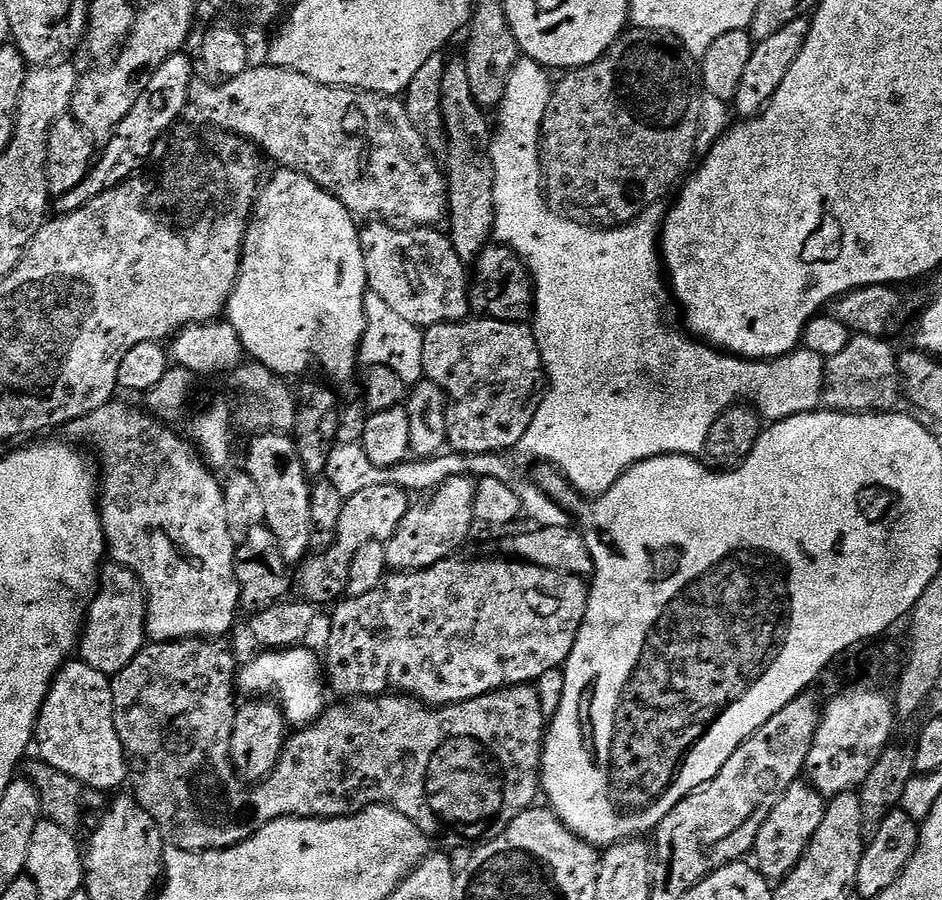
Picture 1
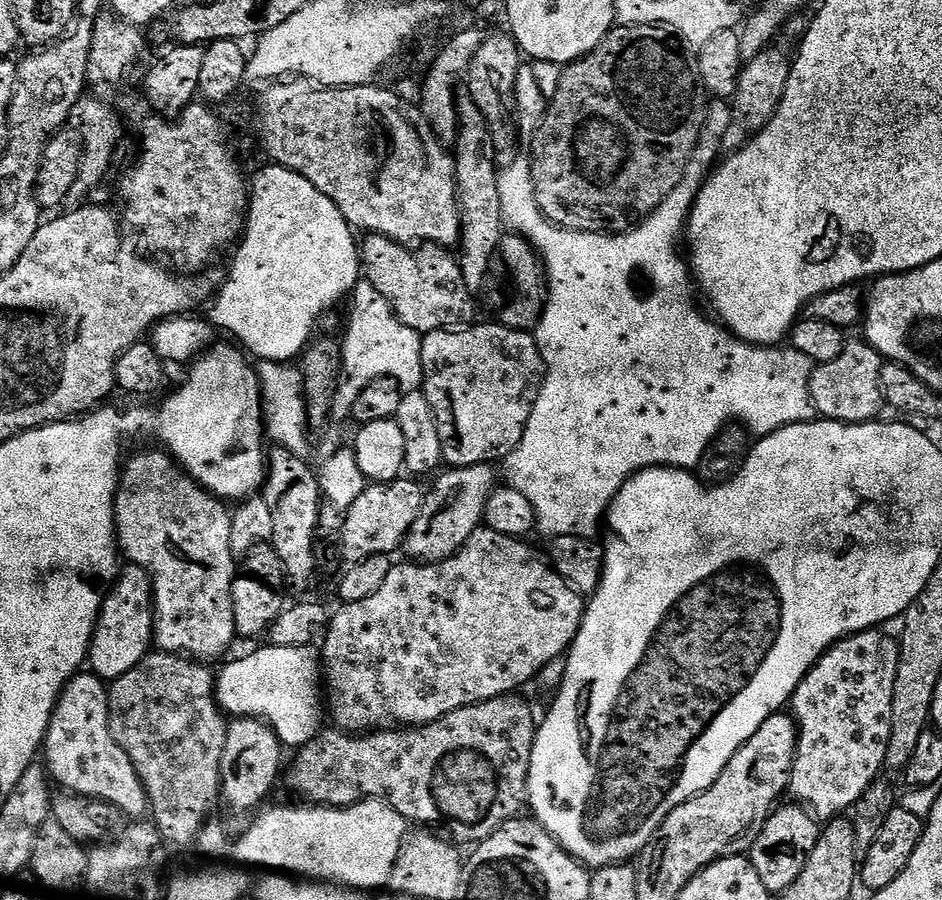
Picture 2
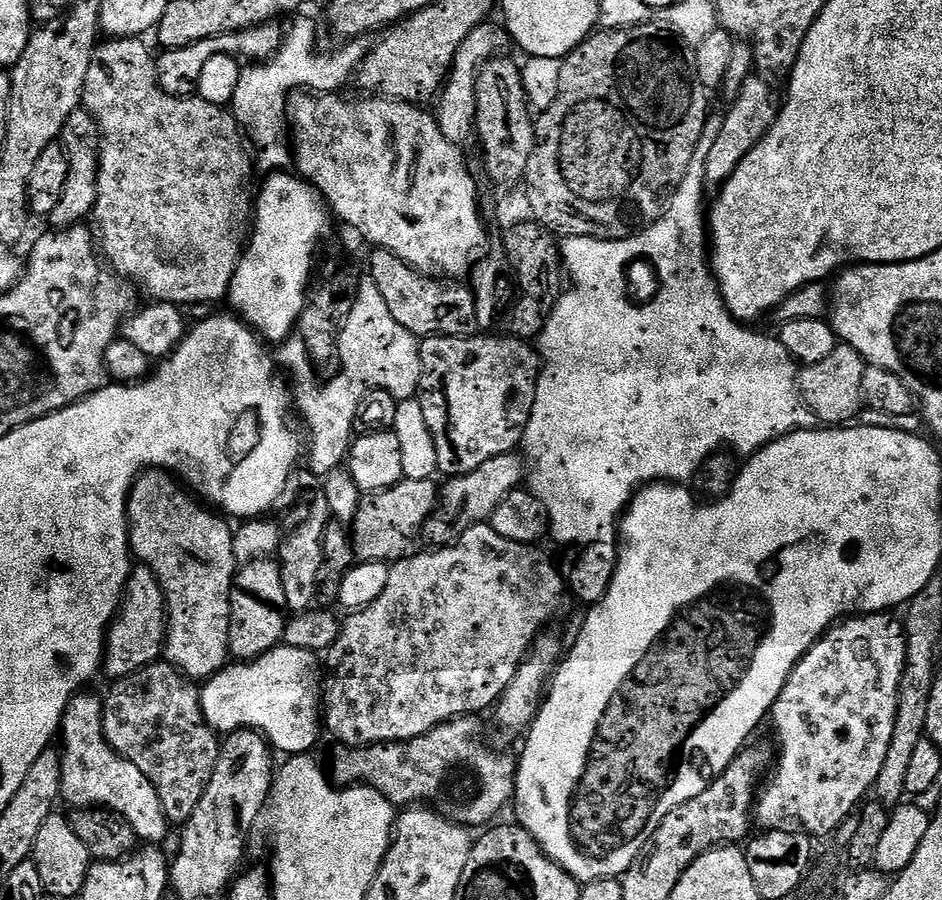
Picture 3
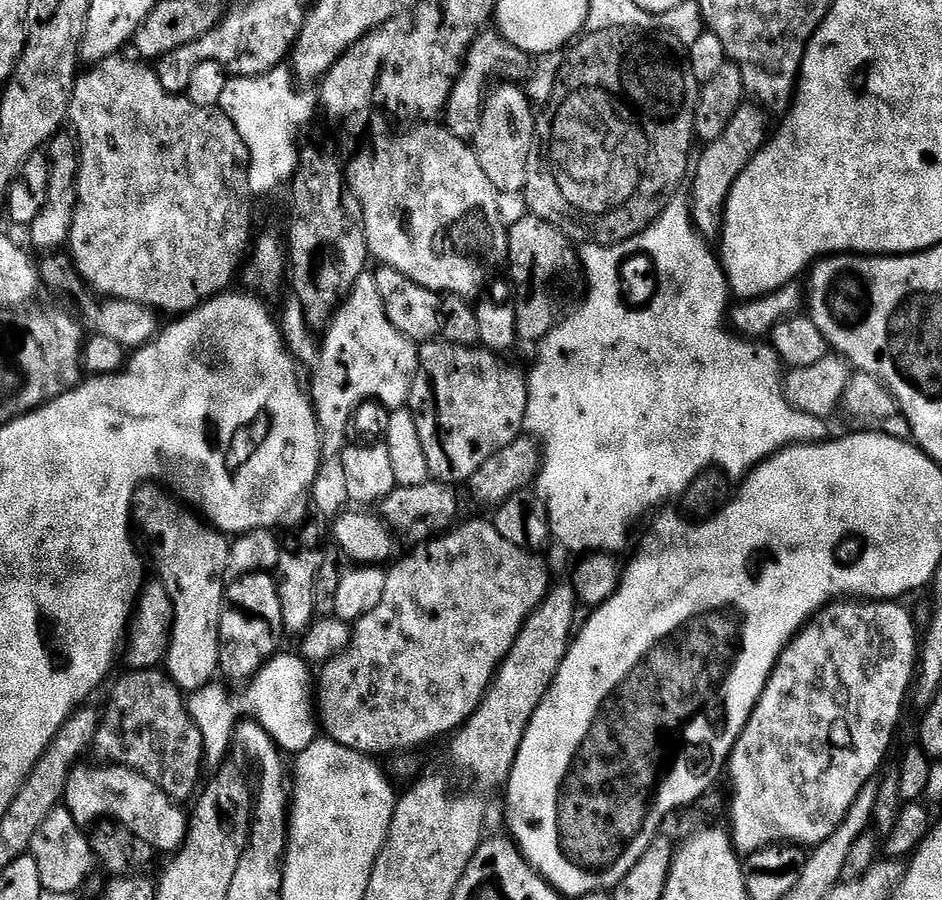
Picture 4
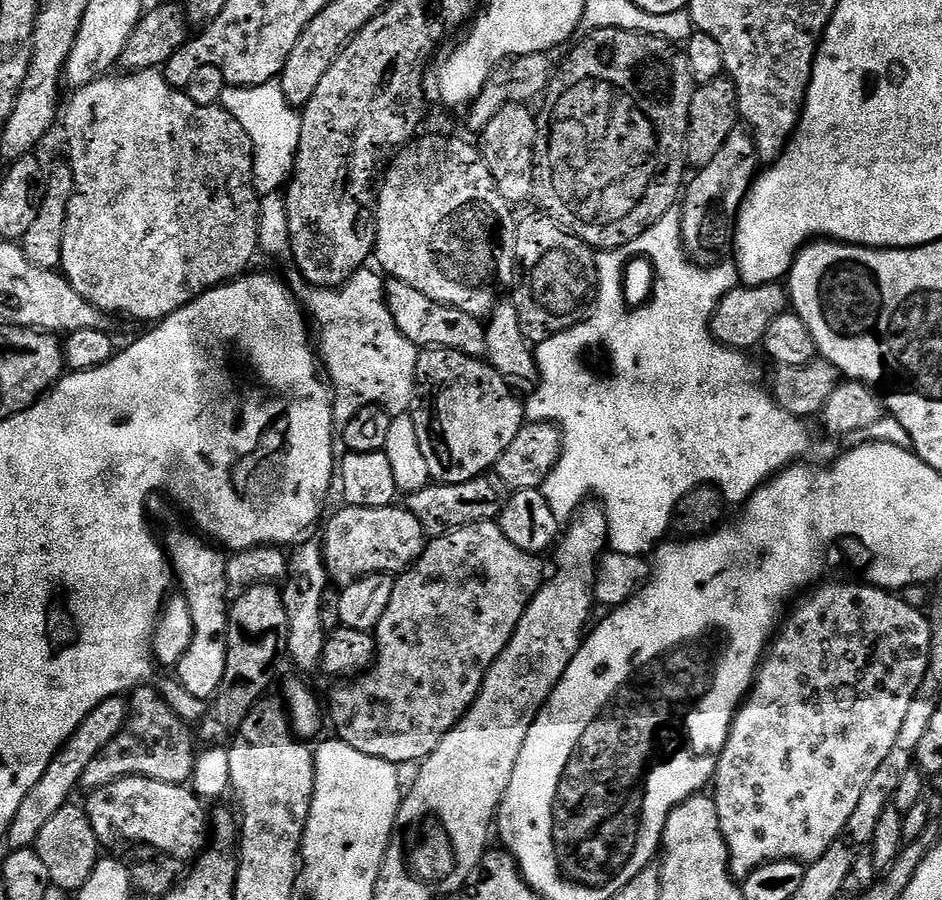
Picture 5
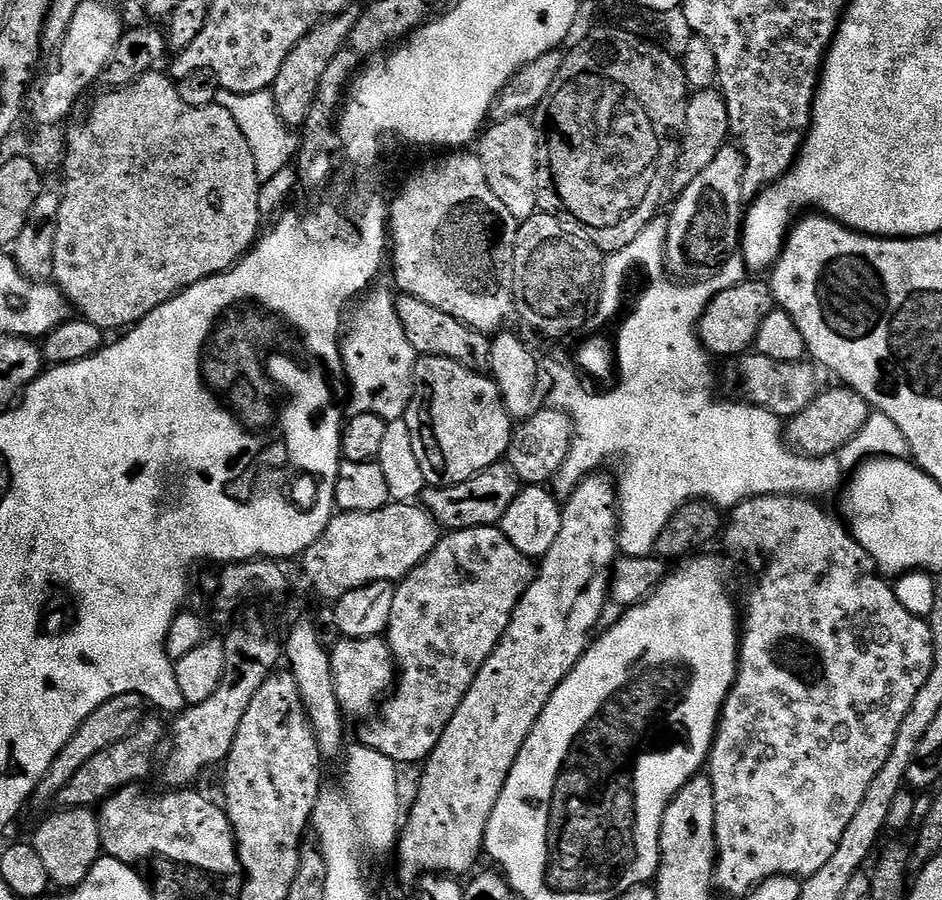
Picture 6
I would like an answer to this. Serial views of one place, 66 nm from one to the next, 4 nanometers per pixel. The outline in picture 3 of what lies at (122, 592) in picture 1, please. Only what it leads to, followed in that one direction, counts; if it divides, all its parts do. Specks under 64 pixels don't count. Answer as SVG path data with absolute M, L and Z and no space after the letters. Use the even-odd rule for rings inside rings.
M133 567L132 577L124 588L122 607L108 630L103 675L112 676L111 678L129 676L134 674L134 670L142 670L148 664L157 663L161 659L165 639L166 609L162 586L150 569Z

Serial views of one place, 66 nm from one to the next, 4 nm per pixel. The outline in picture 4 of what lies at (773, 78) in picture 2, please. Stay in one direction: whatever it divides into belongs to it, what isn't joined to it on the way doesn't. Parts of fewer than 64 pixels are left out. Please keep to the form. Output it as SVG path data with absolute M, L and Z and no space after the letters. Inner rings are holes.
M741 104L734 118L730 118L730 126L726 126L726 130L722 132L722 138L711 141L705 147L708 149L701 154L700 161L699 156L695 161L694 175L691 177L693 180L692 192L690 191L690 220L696 231L709 242L715 241L721 235L724 226L724 207L734 182L738 182L752 157L756 156L770 139L767 118L769 119L765 109L759 104Z

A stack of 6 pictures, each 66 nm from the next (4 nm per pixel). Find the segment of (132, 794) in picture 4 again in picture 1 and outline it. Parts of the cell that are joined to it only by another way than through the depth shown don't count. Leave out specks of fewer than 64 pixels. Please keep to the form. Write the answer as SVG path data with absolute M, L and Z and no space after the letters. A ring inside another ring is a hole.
M79 658L69 659L60 669L60 673L52 679L50 690L36 719L34 748L35 751L40 751L37 752L39 759L54 766L54 770L62 770L62 774L70 774L70 778L89 789L97 788L100 792L108 792L111 788L125 787L128 759L124 756L122 742L114 726L114 694L109 676L94 670Z

